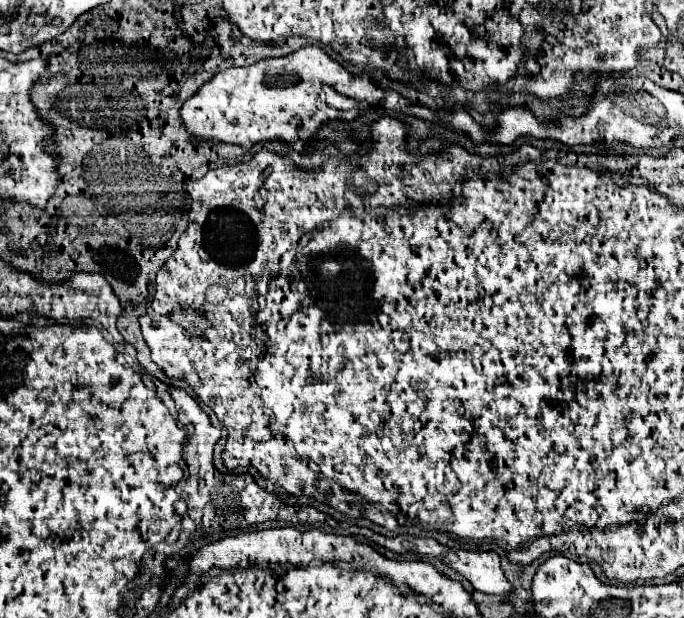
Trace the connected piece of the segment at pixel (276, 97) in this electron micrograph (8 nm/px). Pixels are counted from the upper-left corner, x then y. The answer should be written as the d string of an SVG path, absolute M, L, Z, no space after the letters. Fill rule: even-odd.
M312 44L284 58L262 60L246 68L228 68L216 74L190 100L186 100L182 106L182 120L188 132L198 138L216 138L248 150L254 142L264 138L300 138L298 152L302 152L304 142L320 128L320 124L332 118L351 122L369 114L368 110L340 112L330 108L322 90L326 84L332 86L338 94L366 100L370 106L376 104L376 92L384 92L370 74L360 76L348 72L320 46Z

